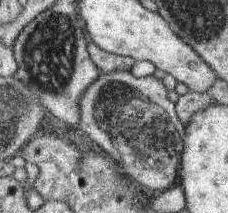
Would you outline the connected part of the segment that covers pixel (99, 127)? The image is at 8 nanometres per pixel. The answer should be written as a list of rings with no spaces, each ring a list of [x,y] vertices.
[[[111,72],[101,74],[100,78],[92,83],[81,98],[81,117],[83,117],[83,129],[87,131],[87,125],[91,127],[95,143],[103,145],[105,149],[114,147],[117,151],[109,151],[117,161],[122,162],[120,172],[127,175],[150,195],[158,194],[169,189],[170,185],[179,182],[180,165],[184,152],[184,139],[186,124],[181,121],[176,110],[176,103],[167,97],[167,87],[161,79],[149,76],[139,79],[133,72]]]

